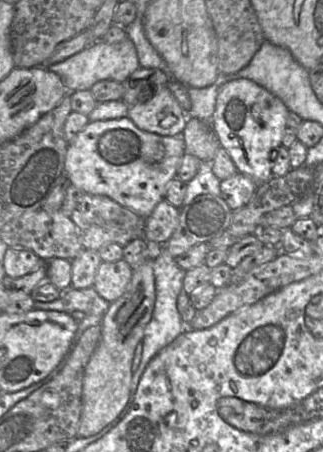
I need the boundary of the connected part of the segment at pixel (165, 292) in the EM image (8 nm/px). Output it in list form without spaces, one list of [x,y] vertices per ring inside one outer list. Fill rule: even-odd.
[[[164,248],[155,251],[155,257],[153,258],[152,263],[156,289],[155,306],[151,320],[147,324],[144,331],[144,336],[142,339],[142,358],[137,371],[132,375],[130,396],[125,406],[126,408],[127,406],[131,406],[140,378],[149,362],[161,349],[173,342],[173,340],[175,340],[185,330],[185,328],[187,328],[177,310],[177,299],[183,289],[183,280],[186,271],[178,266],[175,258],[172,257]]]

